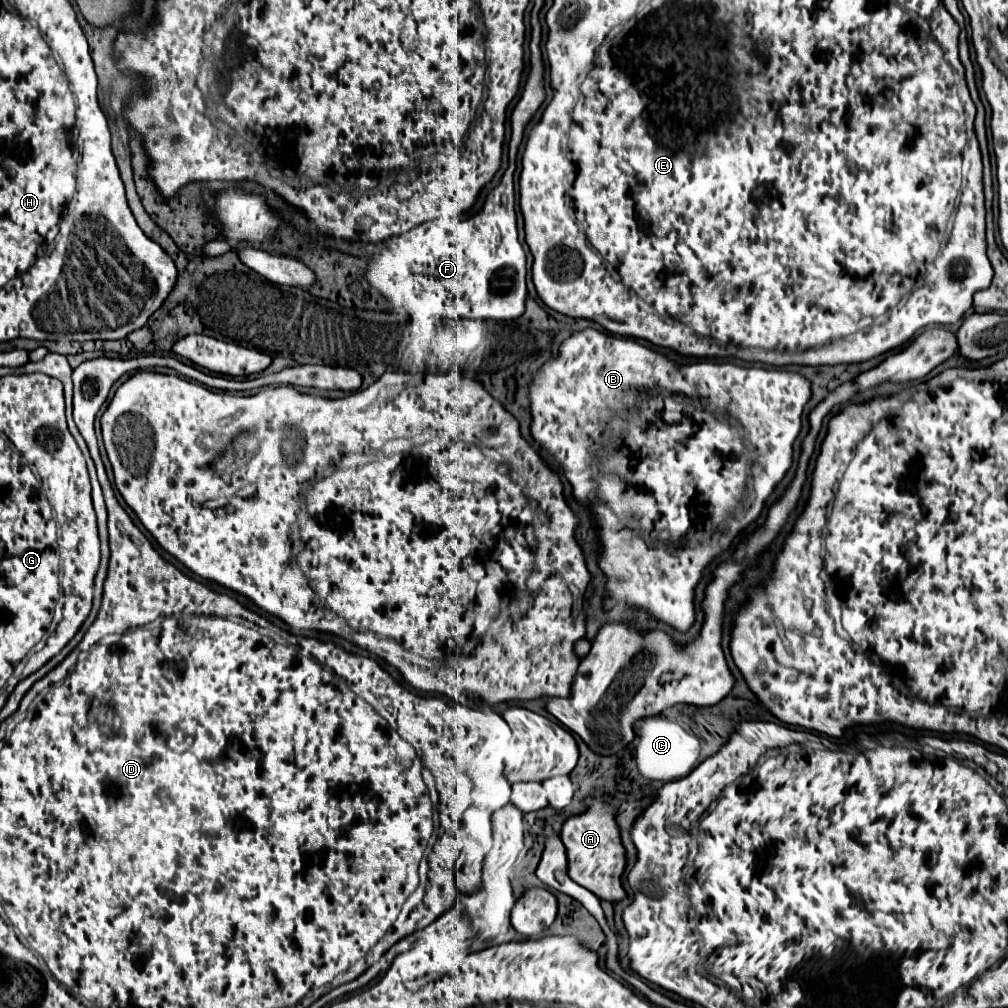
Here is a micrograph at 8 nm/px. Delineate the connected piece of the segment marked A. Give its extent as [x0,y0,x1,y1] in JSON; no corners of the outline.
[562,797,626,903]

